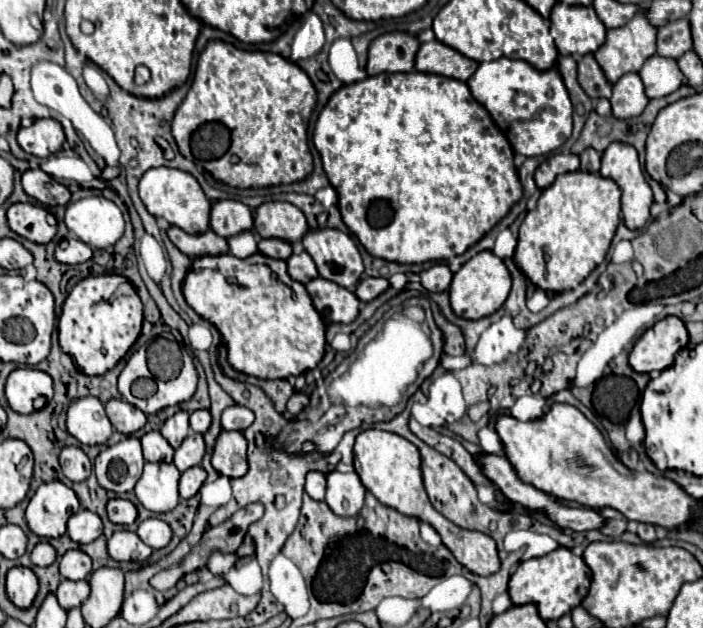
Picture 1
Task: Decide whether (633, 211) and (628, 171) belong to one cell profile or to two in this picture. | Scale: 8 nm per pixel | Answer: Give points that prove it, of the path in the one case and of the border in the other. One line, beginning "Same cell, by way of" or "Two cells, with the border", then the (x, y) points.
Same cell, by way of (637, 191)

